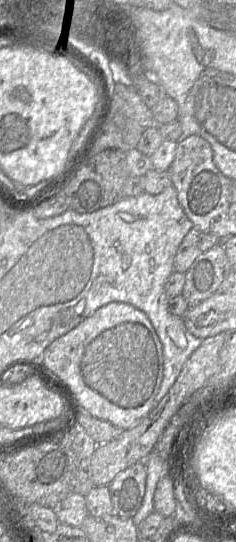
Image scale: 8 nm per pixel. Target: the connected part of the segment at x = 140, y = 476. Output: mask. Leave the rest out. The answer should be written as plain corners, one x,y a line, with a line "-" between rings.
138,462
117,474
108,488
114,514
132,519
141,507
146,491
144,462

